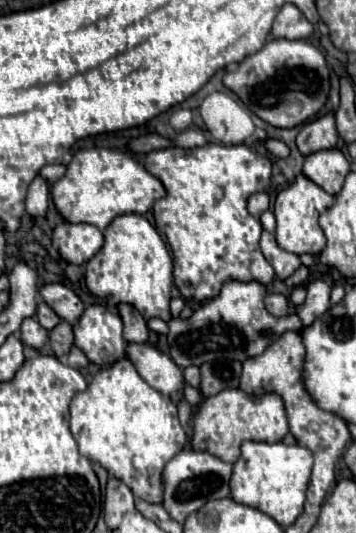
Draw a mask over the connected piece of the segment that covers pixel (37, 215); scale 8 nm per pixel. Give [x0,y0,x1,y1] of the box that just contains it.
[25,177,49,219]

